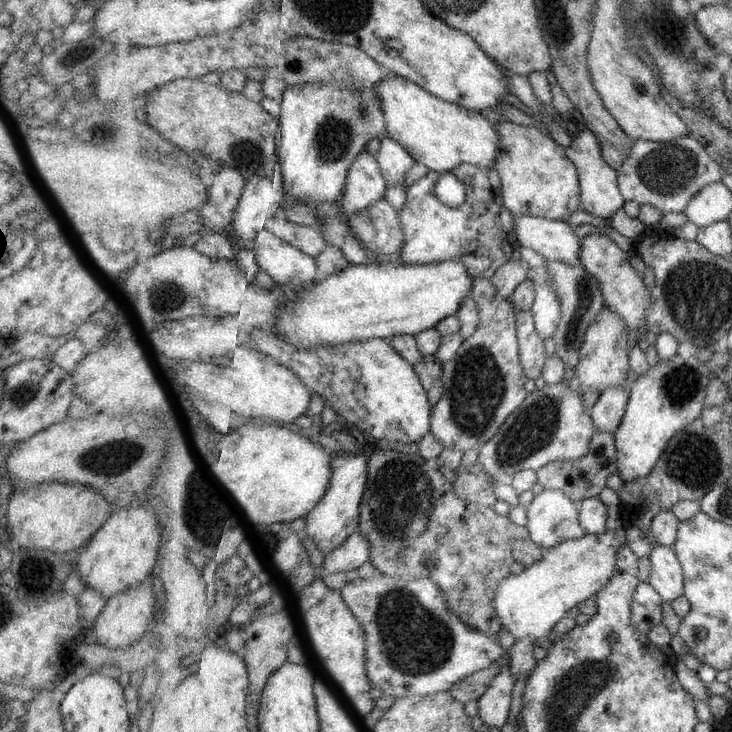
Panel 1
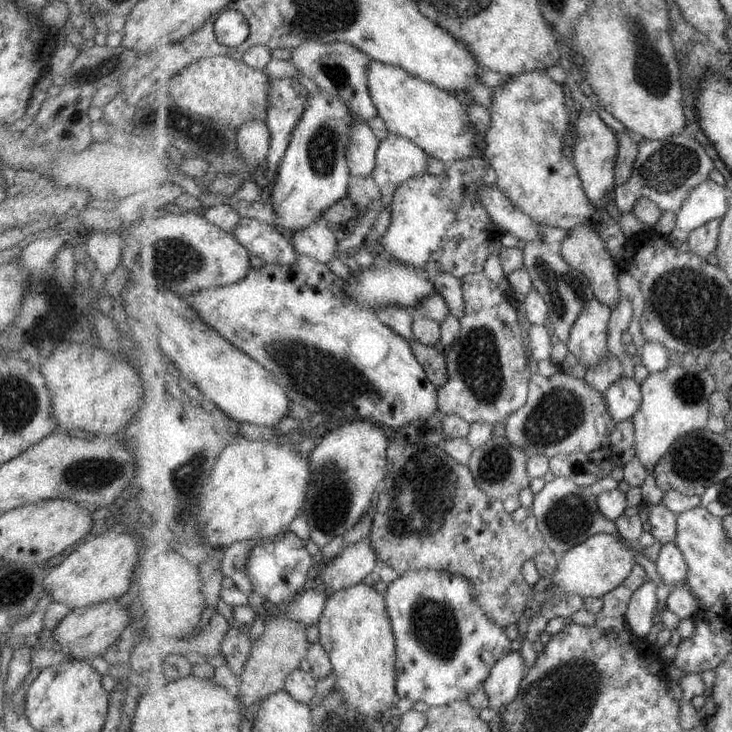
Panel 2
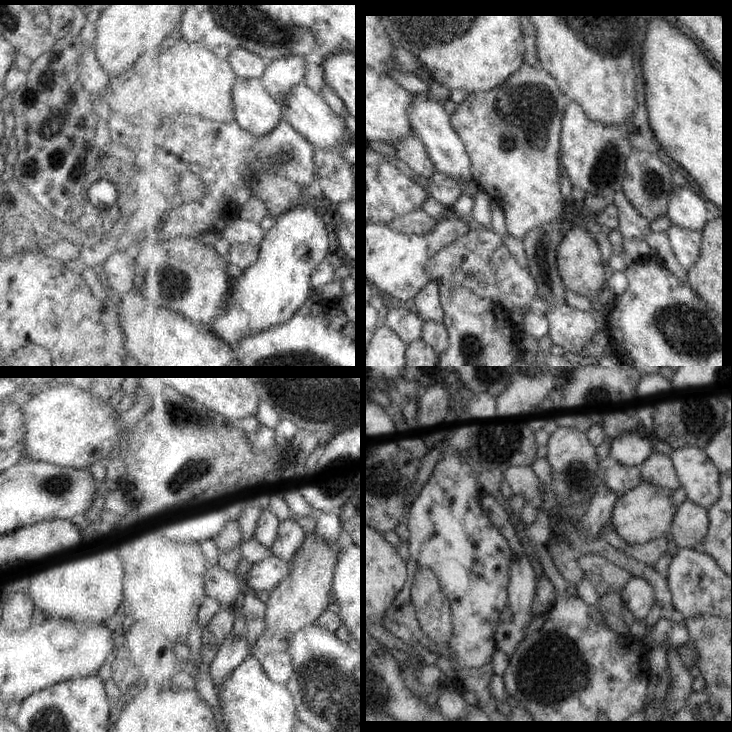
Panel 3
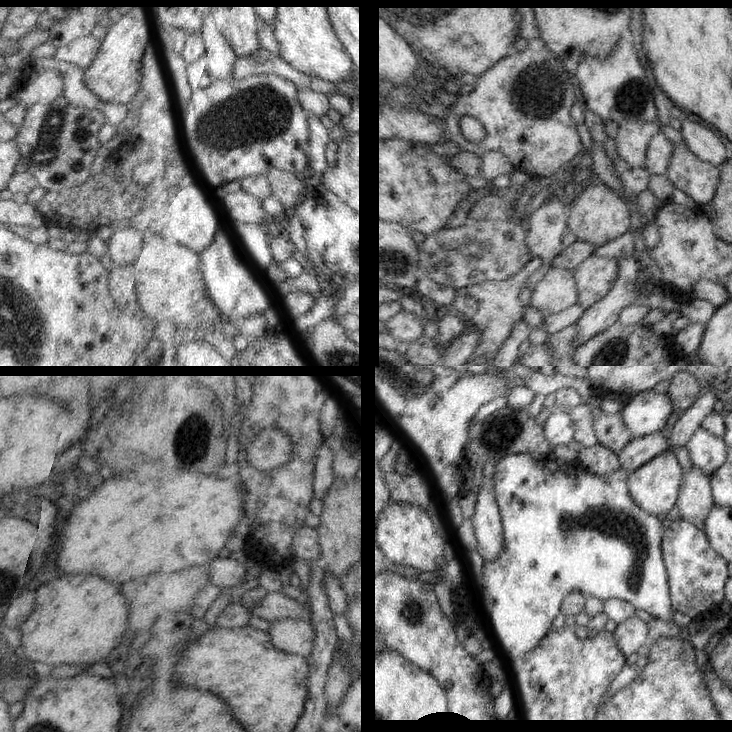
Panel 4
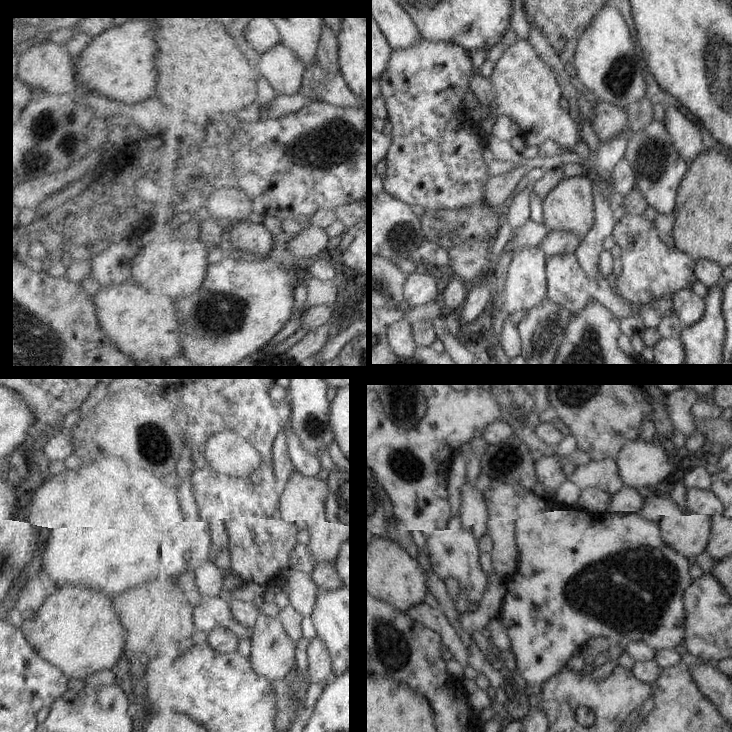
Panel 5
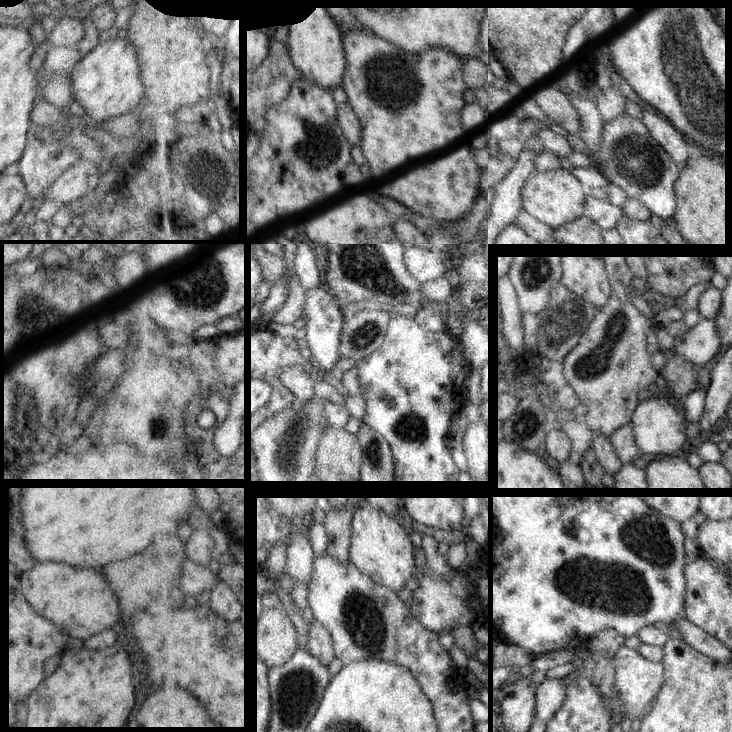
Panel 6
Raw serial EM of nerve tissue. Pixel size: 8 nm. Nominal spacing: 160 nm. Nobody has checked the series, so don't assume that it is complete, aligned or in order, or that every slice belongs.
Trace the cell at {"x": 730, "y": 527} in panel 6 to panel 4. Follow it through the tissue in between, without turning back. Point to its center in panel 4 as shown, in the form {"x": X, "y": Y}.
{"x": 731, "y": 533}

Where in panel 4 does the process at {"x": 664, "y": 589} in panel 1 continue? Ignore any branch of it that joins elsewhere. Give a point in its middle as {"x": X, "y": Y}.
{"x": 697, "y": 499}

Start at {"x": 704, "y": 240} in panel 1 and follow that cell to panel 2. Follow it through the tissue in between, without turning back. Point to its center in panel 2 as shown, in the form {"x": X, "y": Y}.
{"x": 704, "y": 241}

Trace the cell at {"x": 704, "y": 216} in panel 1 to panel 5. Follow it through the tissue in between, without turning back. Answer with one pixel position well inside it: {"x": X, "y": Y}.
{"x": 688, "y": 138}

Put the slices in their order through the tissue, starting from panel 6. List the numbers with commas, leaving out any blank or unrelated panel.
6, 5, 4, 3, 2, 1

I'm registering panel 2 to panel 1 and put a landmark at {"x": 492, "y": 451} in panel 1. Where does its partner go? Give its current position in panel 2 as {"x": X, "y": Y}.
{"x": 505, "y": 443}

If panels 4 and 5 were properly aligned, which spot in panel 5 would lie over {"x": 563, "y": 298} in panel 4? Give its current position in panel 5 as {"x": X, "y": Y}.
{"x": 537, "y": 296}

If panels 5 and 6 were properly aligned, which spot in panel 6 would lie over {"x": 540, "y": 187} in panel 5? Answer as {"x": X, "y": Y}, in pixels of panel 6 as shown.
{"x": 522, "y": 186}

